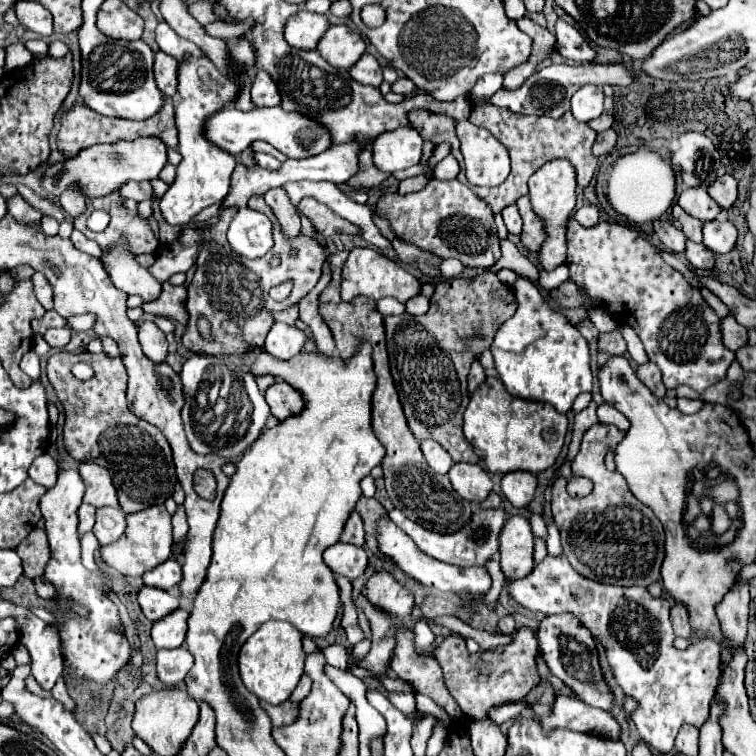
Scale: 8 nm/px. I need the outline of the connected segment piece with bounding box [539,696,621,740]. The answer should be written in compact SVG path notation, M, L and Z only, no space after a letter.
M557 696L553 710L549 716L541 716L545 732L557 728L571 728L577 732L591 732L597 736L605 736L609 740L619 740L621 728L611 712L603 712L599 708L587 706L569 696Z

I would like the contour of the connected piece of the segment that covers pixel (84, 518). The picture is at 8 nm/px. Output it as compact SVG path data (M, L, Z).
M81 504L81 508L79 508L79 534L81 534L81 536L83 536L85 532L93 530L95 512L97 512L95 506L91 506L91 504Z

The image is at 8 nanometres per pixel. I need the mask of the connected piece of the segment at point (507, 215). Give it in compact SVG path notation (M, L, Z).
M507 206L503 210L503 220L505 220L509 234L521 234L521 216L519 216L517 206Z

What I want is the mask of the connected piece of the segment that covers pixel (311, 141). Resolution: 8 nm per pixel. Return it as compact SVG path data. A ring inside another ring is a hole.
M231 103L231 106L225 106L219 114L213 114L207 120L207 138L233 156L249 148L253 140L269 142L279 152L283 152L287 158L309 158L331 146L331 132L323 124L319 124L317 120L305 114L285 112L281 106L253 108L249 112L241 112Z

